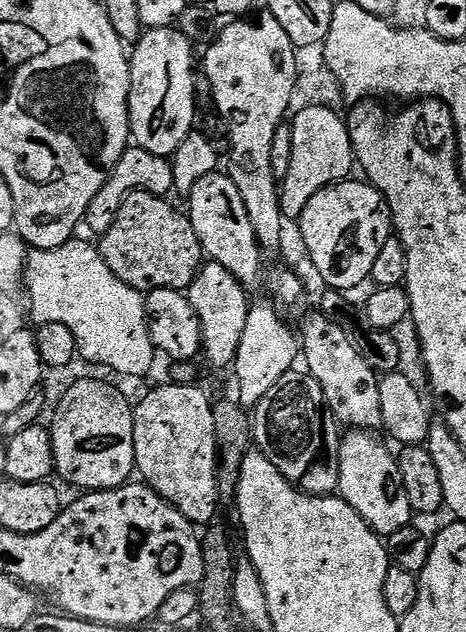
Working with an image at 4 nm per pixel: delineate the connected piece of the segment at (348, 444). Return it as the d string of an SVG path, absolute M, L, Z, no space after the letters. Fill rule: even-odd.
M355 429L347 434L350 435L342 438L340 448L340 480L337 493L379 536L389 536L392 532L411 525L412 511L408 504L408 492L404 492L395 451L393 449L390 451L380 439L373 438L375 436L373 433L363 429Z

